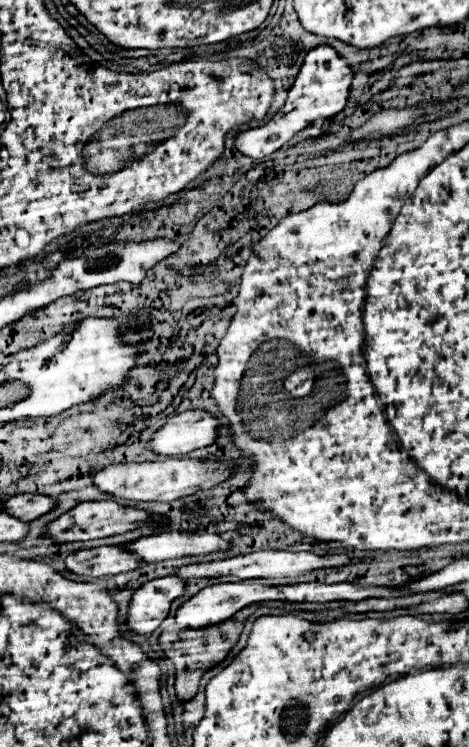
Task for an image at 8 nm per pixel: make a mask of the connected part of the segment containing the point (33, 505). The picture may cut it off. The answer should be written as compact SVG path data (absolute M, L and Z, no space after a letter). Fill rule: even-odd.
M14 495L4 501L4 513L20 521L32 521L48 513L54 505L56 503L46 495Z

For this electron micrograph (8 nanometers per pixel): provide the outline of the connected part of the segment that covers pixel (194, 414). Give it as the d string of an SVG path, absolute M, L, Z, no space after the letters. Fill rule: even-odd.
M184 411L154 431L148 445L150 451L160 457L186 457L194 449L212 445L218 425L220 423L206 411Z

